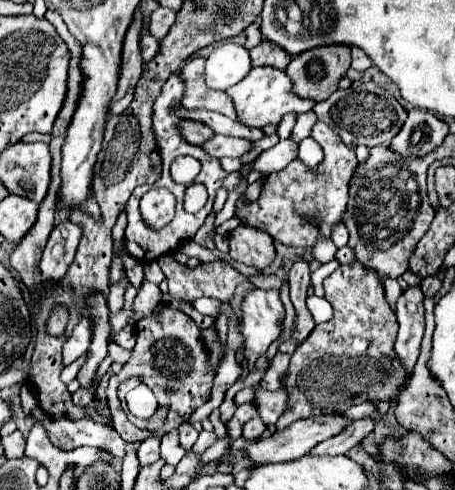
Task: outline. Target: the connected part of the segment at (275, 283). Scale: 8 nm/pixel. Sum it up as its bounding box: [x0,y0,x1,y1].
[249,274,284,291]

